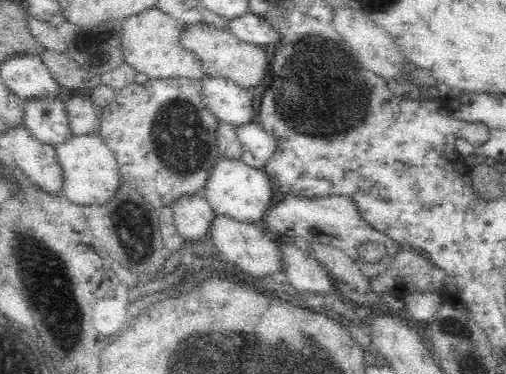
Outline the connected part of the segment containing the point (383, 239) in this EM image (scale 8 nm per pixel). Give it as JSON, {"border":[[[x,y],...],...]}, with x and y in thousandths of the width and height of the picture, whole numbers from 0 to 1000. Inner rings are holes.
{"border":[[[652,524],[632,532],[601,532],[601,527],[565,527],[549,548],[538,540],[538,548],[526,559],[522,580],[516,588],[516,604],[534,626],[549,623],[569,634],[601,634],[615,650],[636,650],[660,663],[674,666],[688,687],[696,690],[711,717],[725,746],[733,738],[755,730],[771,703],[771,693],[794,668],[794,660],[783,642],[771,639],[763,626],[735,610],[723,599],[704,548],[688,527]],[[723,647],[747,647],[763,663],[763,676],[755,693],[735,703],[721,701],[709,679],[709,660]]]}

